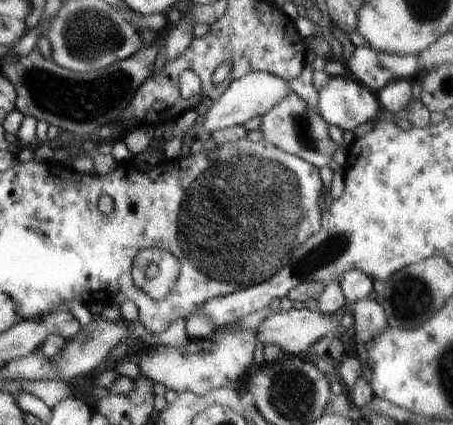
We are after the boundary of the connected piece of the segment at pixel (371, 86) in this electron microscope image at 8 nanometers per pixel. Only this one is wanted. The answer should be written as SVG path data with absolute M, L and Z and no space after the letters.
M354 46L351 58L342 61L357 80L374 94L385 88L395 76L379 64L377 51L368 46Z

